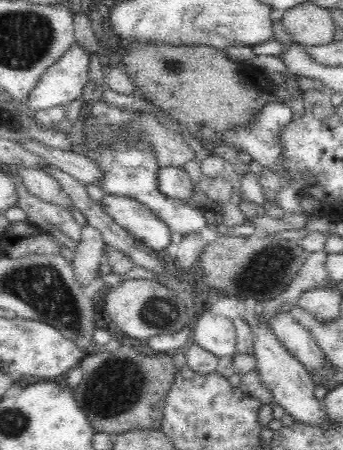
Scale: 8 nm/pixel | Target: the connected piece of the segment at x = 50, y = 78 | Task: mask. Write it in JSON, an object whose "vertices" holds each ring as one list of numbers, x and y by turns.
{"vertices":[[77,43,60,57,53,65,50,65,45,73,41,74,35,87,31,89,24,103,34,115,39,111,51,109,51,107,66,107,70,102,81,97,83,86,88,81,88,59,89,56,84,50,80,49]]}

